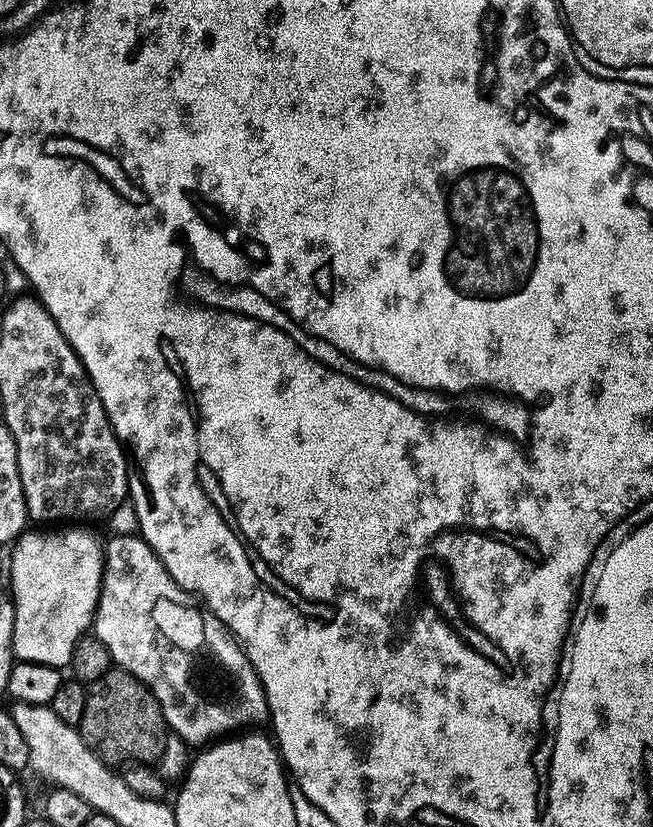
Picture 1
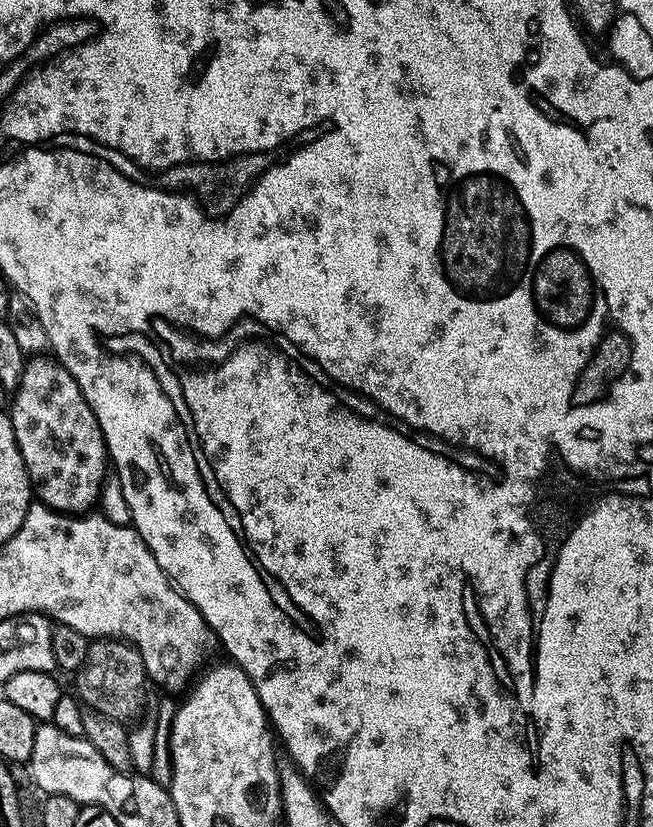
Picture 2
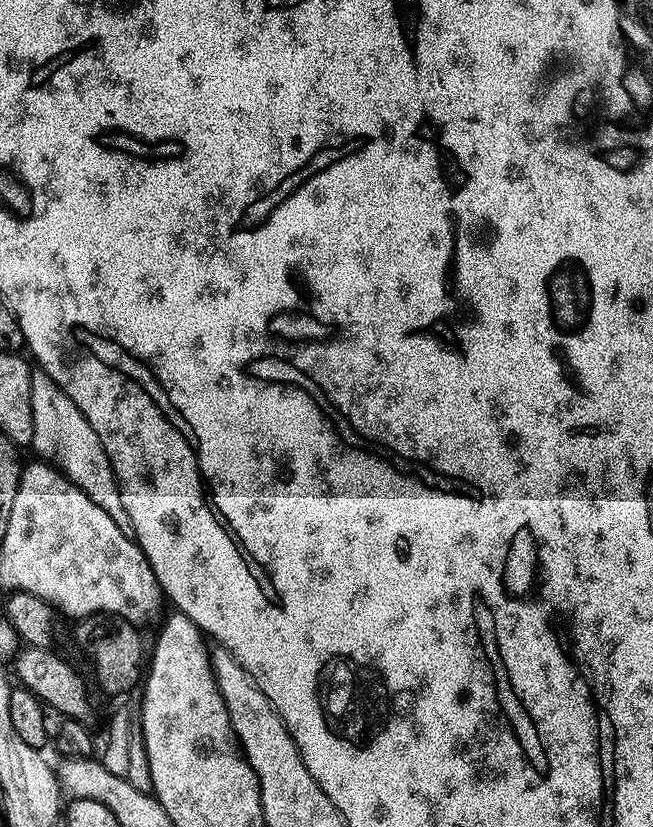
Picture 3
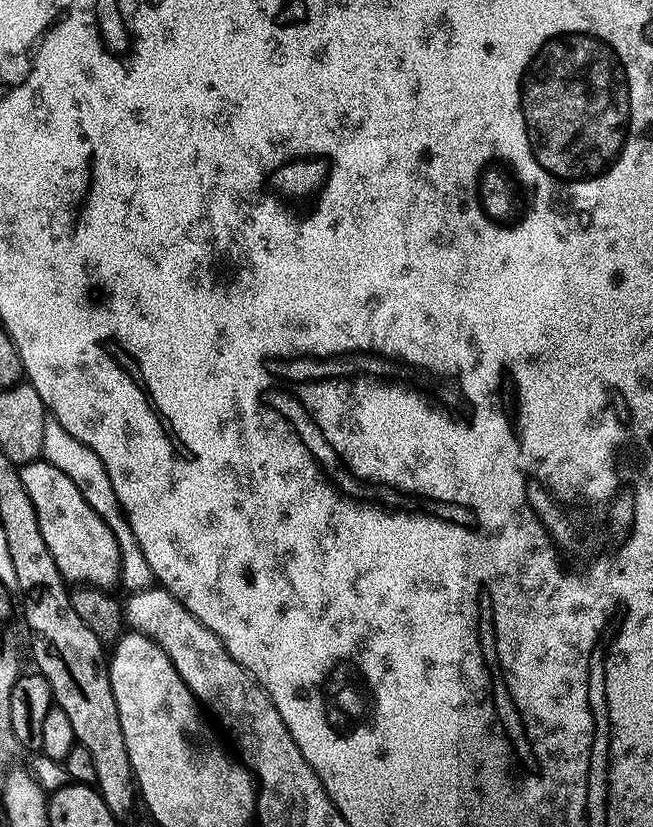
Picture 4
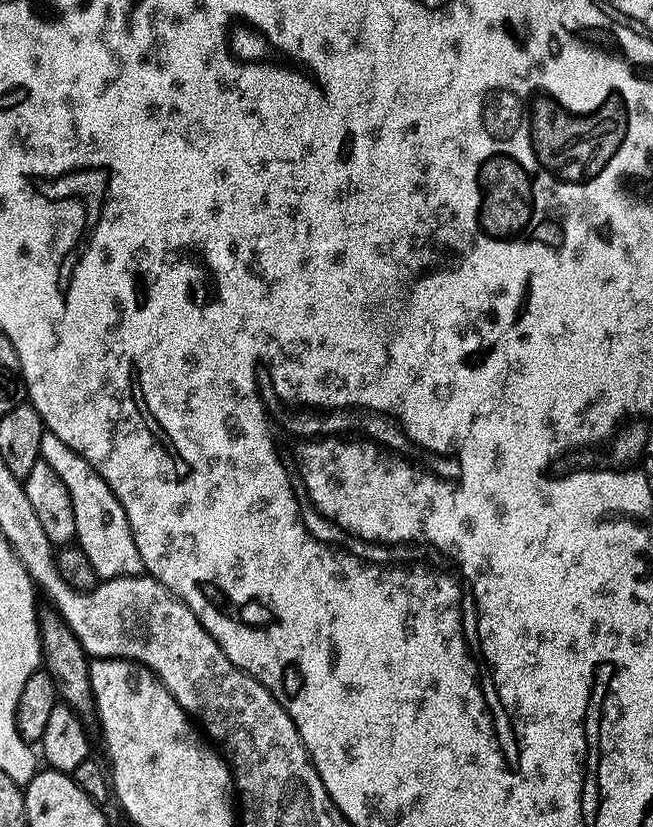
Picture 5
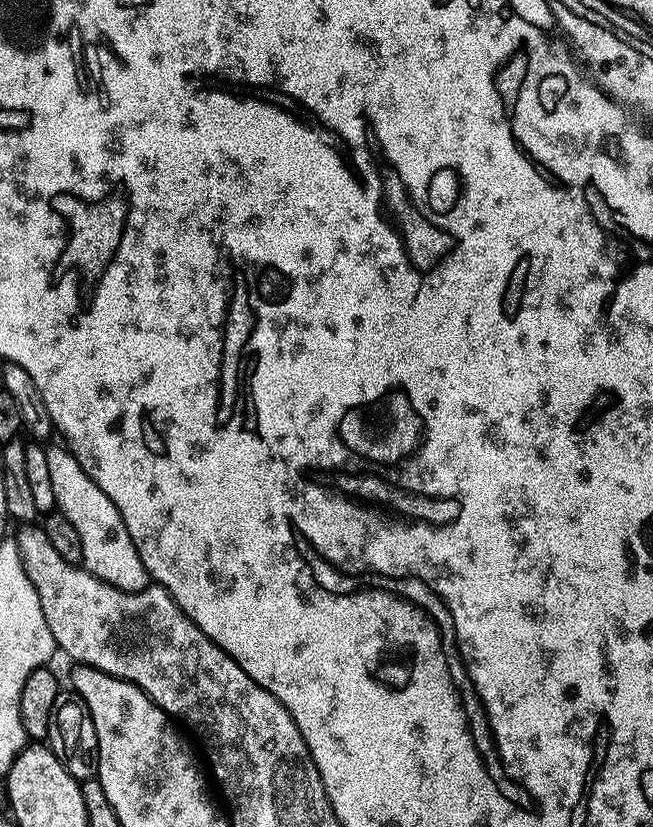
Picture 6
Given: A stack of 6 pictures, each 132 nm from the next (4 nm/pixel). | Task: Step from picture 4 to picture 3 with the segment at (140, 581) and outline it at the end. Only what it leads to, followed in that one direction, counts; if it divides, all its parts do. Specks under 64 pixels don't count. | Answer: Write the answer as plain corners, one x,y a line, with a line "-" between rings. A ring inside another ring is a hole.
36,370
32,373
30,382
30,410
34,410
34,434
30,445
31,451
37,452
37,457
51,462
70,483
78,486
94,506
106,510
110,518
114,518
114,526
122,530
122,534
132,536
130,514
126,514
126,506
122,506
120,483
112,469
110,458
98,438
94,434
94,426
86,422
82,410
64,393
45,372

